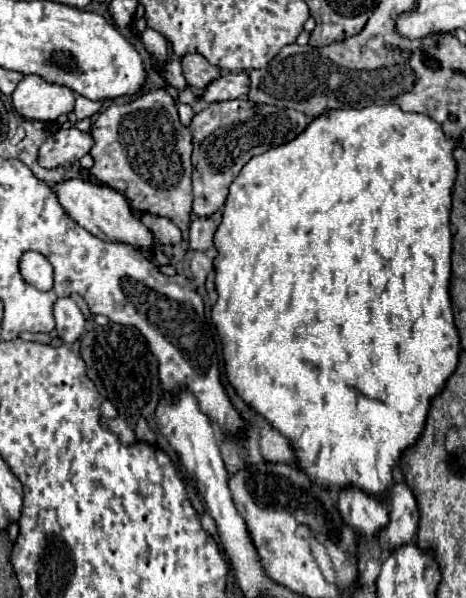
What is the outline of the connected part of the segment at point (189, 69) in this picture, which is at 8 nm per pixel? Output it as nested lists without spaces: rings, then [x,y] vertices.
[[[188,54],[182,58],[182,68],[188,86],[194,88],[206,88],[212,80],[220,78],[220,68],[212,66],[204,56],[200,54]]]

